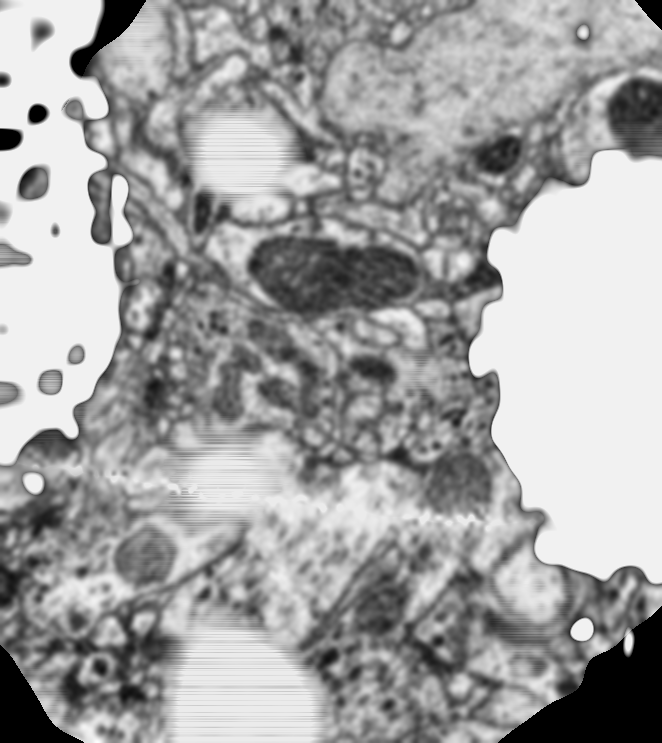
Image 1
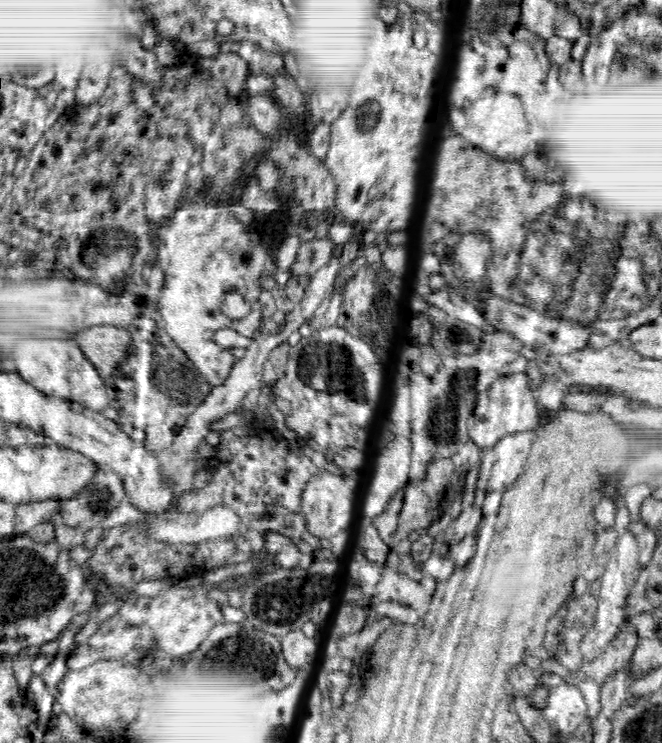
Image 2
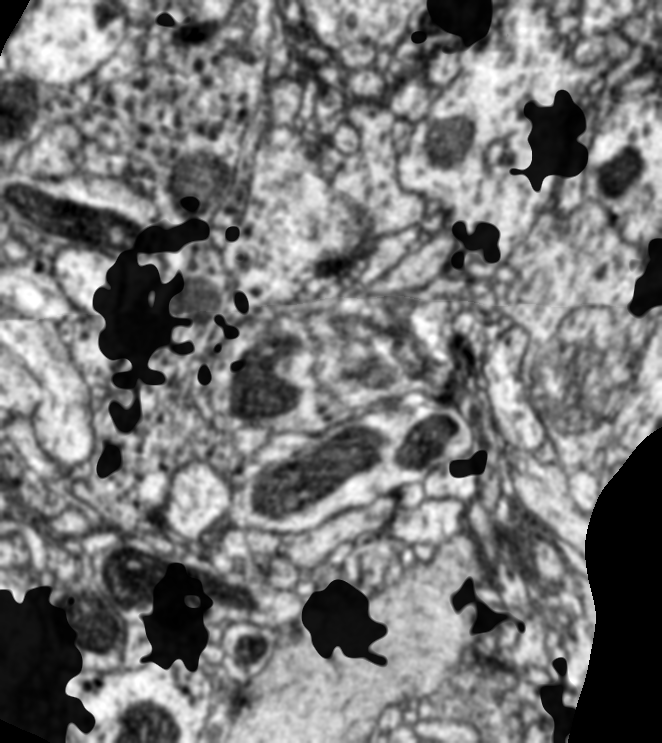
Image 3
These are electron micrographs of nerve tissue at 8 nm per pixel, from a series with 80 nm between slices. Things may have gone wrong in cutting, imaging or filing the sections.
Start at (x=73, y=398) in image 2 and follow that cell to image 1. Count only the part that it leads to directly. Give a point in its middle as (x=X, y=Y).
(x=530, y=579)

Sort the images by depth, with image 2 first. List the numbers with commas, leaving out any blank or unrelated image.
2, 3, 1

